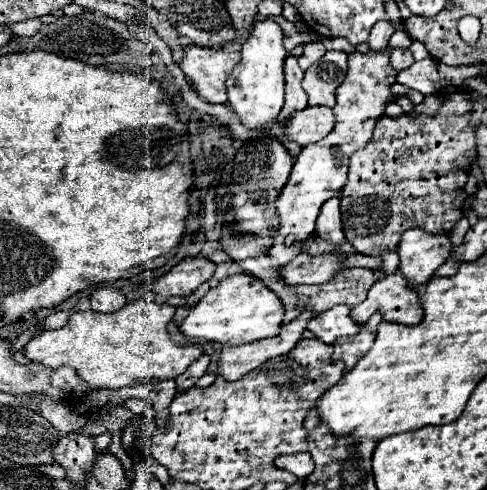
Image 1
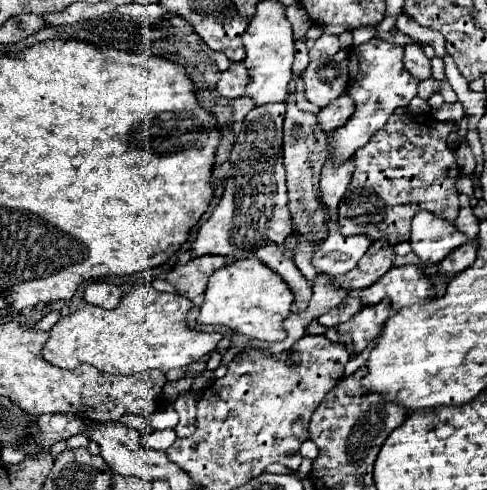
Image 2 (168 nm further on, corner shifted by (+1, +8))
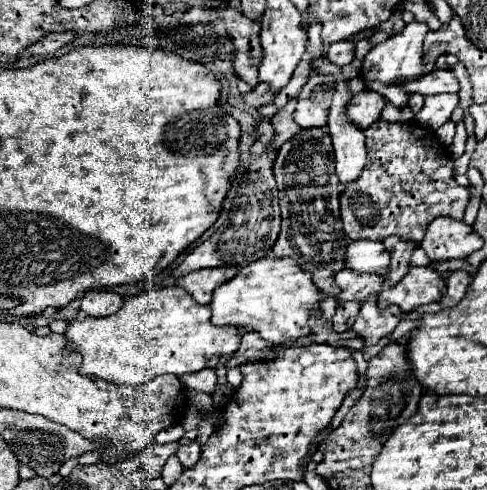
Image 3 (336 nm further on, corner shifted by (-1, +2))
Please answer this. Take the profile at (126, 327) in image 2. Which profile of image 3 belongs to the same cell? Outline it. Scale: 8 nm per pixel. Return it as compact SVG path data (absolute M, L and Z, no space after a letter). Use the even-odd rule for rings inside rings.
M172 286L172 288L162 288L162 290L156 290L156 292L146 292L146 294L128 298L128 300L124 302L124 306L118 310L118 314L112 314L112 316L108 316L108 318L90 318L90 316L88 316L88 318L84 318L82 322L80 322L80 320L74 320L74 322L68 324L66 338L70 340L70 346L74 346L76 350L80 350L82 356L84 356L84 362L82 362L82 366L80 366L80 372L82 372L82 374L86 374L86 376L98 376L98 378L102 378L102 380L106 380L106 382L112 382L112 384L140 386L140 384L146 384L146 382L150 382L152 378L156 378L156 376L160 376L160 374L182 376L182 374L200 372L200 370L206 368L206 364L208 364L208 360L210 360L212 356L224 356L224 354L232 354L232 352L236 352L238 346L240 346L240 338L242 338L240 332L238 332L238 328L236 328L236 326L212 326L210 316L212 316L212 312L210 312L208 306L198 304L198 302L184 290L184 288Z

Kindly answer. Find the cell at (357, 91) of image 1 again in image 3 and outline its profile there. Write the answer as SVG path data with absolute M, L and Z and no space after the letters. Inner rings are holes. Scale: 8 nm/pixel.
M412 20L410 24L404 26L402 32L398 34L392 34L386 42L374 46L366 58L364 58L364 64L362 64L362 78L368 78L368 80L380 80L380 82L386 82L386 84L392 84L396 78L412 78L412 80L418 80L420 78L420 72L422 72L422 42L424 42L424 34L428 32L430 28L424 24L424 22L418 22L418 20Z

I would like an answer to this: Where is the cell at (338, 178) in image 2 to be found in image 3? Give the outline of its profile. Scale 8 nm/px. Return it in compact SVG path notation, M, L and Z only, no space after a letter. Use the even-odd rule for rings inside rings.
M322 52L322 56L318 56L316 60L312 60L312 68L318 74L328 74L334 80L334 98L332 98L332 106L330 106L330 116L328 116L328 134L332 138L332 146L334 146L334 154L336 154L336 174L340 178L342 186L348 186L350 182L354 182L360 172L364 170L364 162L366 162L366 146L364 146L364 132L358 130L358 126L354 126L350 122L350 118L346 116L346 108L348 102L352 100L352 90L348 88L348 80L342 76L340 66L328 62L326 52Z

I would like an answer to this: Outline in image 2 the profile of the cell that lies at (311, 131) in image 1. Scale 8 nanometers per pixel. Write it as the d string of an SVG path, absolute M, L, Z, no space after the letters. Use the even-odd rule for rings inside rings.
M340 96L338 100L334 100L334 104L328 104L326 108L320 108L320 112L316 114L318 116L318 126L324 130L324 132L330 132L332 128L338 128L342 126L350 114L354 112L354 102L350 96Z

